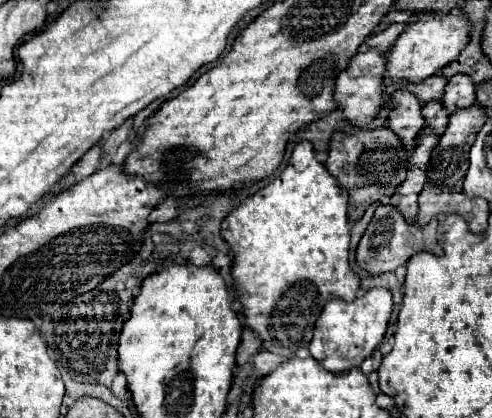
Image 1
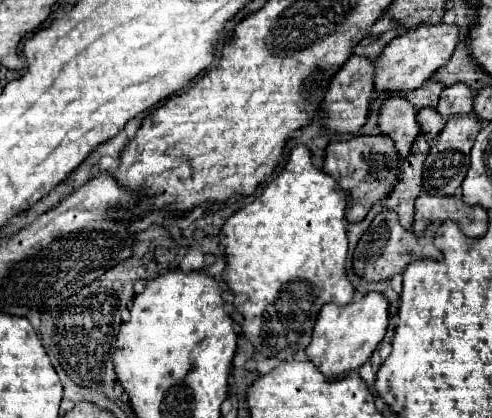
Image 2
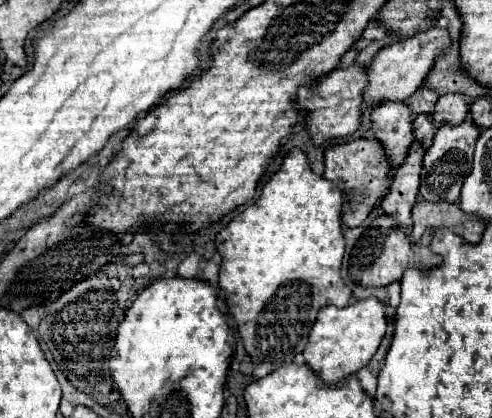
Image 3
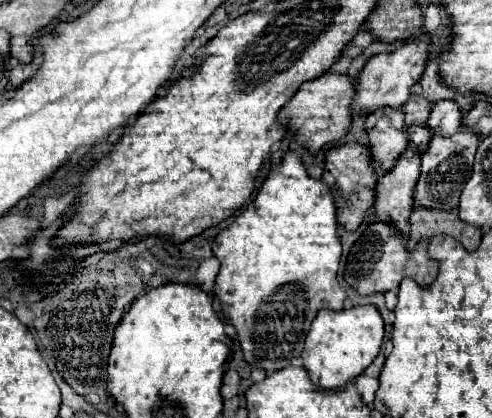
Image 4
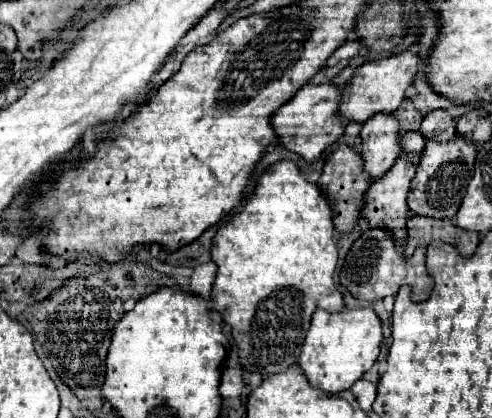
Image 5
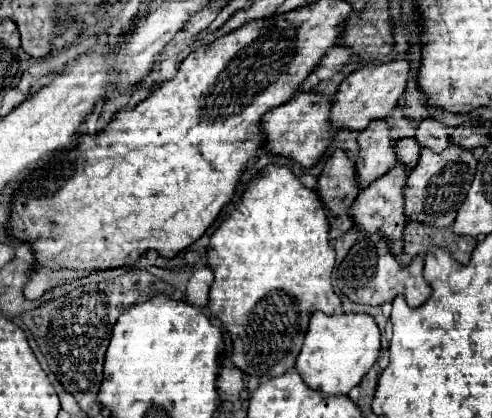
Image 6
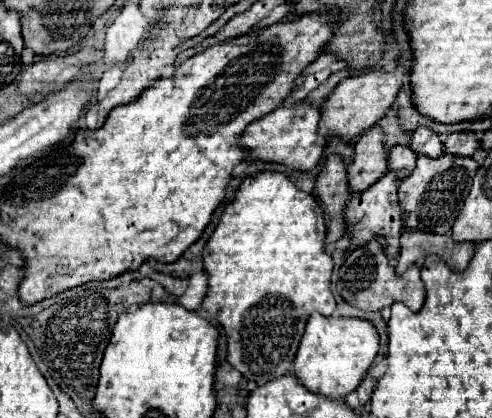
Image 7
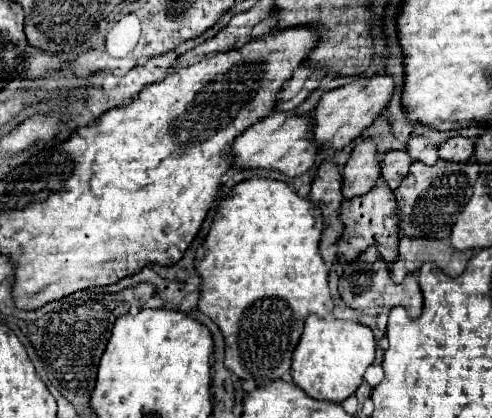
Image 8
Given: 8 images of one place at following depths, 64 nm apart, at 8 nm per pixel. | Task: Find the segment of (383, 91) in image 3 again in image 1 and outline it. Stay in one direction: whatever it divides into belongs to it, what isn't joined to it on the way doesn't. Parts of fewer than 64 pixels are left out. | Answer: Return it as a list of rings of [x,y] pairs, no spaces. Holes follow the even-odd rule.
[[[422,14],[414,24],[406,26],[388,50],[388,78],[406,82],[426,80],[458,56],[468,42],[468,32],[468,20],[462,14]]]

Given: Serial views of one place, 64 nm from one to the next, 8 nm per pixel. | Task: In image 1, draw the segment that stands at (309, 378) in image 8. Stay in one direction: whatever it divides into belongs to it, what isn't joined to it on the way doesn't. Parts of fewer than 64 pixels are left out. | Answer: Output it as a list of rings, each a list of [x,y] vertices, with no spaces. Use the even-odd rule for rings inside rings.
[[[372,288],[354,302],[330,300],[324,304],[320,318],[314,324],[314,338],[308,346],[314,360],[328,372],[344,372],[360,366],[382,342],[392,314],[392,294],[386,288]]]

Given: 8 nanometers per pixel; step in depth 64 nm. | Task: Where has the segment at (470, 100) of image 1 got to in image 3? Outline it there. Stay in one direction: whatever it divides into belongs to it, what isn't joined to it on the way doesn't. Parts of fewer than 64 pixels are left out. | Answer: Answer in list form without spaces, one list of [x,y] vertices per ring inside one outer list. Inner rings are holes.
[[[446,94],[446,96],[440,96],[438,102],[436,102],[436,108],[432,112],[432,122],[436,126],[442,126],[442,124],[460,124],[468,118],[468,104],[464,100],[464,96],[460,94]]]

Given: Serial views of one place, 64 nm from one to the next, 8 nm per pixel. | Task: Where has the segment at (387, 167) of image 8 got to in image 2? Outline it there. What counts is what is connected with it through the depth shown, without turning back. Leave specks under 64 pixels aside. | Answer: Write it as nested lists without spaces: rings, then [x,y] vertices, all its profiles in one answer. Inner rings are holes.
[[[422,108],[418,112],[418,124],[420,124],[420,132],[432,144],[436,140],[436,136],[440,134],[440,130],[444,128],[444,118],[438,116],[434,108]]]

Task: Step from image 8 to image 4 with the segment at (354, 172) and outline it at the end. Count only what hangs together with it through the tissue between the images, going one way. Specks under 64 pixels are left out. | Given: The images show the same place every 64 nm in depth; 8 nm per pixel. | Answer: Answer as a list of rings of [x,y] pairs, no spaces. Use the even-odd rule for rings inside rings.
[[[382,108],[372,112],[364,130],[368,134],[368,148],[372,152],[372,166],[376,172],[386,174],[408,148],[404,114],[396,108]]]

